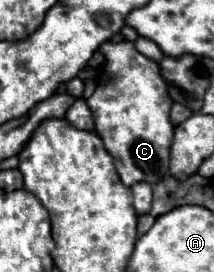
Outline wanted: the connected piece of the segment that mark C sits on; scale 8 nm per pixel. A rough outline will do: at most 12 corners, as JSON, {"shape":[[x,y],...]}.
{"shape":[[106,41],[86,101],[126,187],[168,173],[156,61]]}

